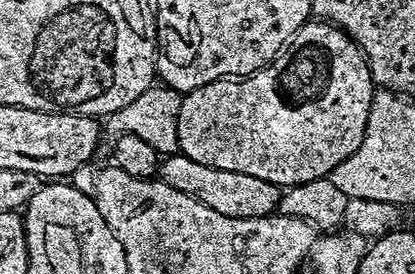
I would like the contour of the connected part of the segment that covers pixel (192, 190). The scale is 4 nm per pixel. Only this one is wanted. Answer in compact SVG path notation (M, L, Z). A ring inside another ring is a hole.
M179 152L169 154L161 161L158 178L159 181L170 184L170 188L178 188L178 192L186 192L186 196L202 200L202 204L214 208L214 212L235 218L266 218L269 214L277 213L282 193L281 187L270 184L270 180L246 176L246 172L210 168L210 164L198 164L198 160L190 160L190 156Z

